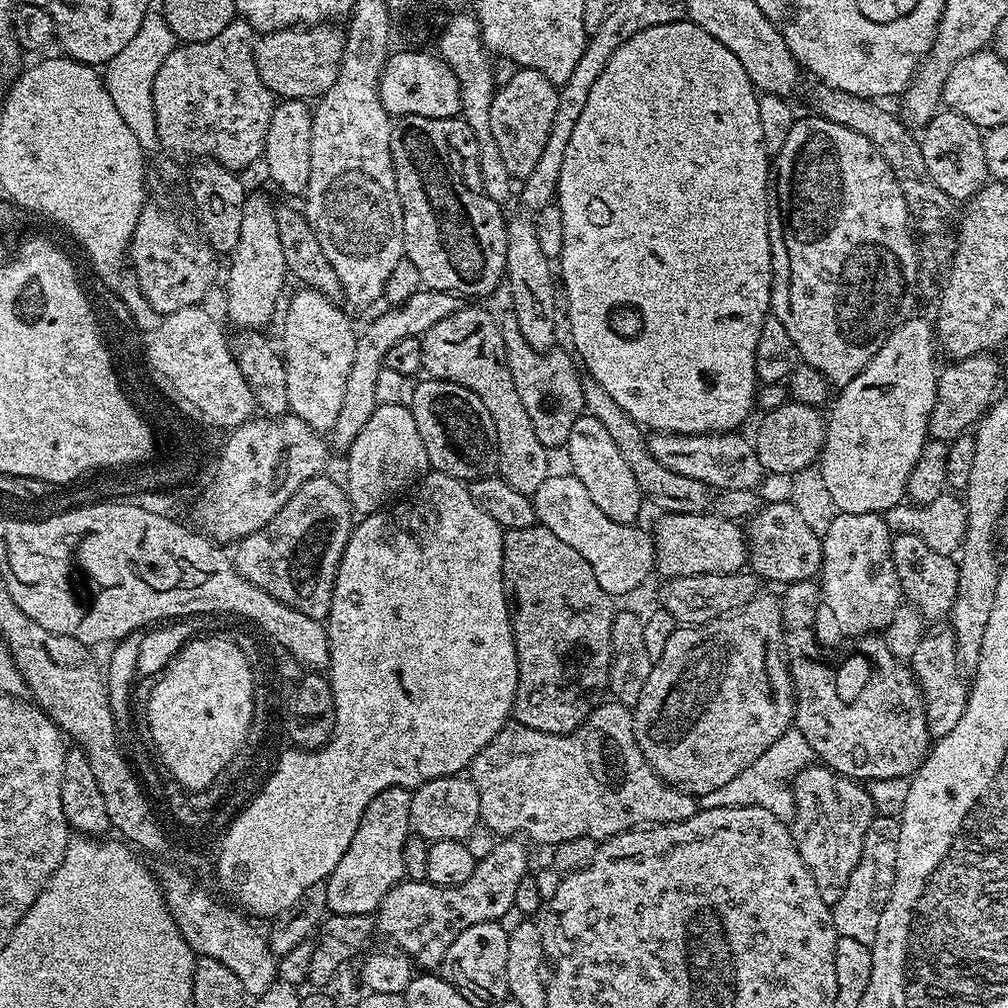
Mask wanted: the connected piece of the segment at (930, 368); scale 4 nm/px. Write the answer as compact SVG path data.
M913 314L908 317L906 322L902 322L893 330L890 338L886 338L886 342L882 342L881 348L878 349L878 354L874 354L874 358L870 358L868 365L853 380L839 389L840 397L837 398L836 405L834 405L834 400L831 405L831 408L833 407L832 413L829 411L826 416L828 429L824 439L824 449L820 451L818 461L823 481L826 482L826 487L832 499L832 507L836 512L845 512L846 514L874 514L879 512L883 514L905 499L910 470L914 470L914 462L918 462L918 454L922 454L922 446L930 439L928 423L936 401L936 378L938 375L938 363L936 364L935 358L932 357L932 344L934 348L933 325L929 321L927 324L919 314Z

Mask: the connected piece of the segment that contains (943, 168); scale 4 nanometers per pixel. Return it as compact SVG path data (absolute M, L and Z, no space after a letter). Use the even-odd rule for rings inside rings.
M937 111L936 115L923 125L919 142L922 146L922 158L926 161L926 170L930 170L930 178L934 178L942 194L946 194L954 202L967 202L989 183L986 153L982 151L983 137L981 128L970 122L970 118L962 118L962 114L957 112Z

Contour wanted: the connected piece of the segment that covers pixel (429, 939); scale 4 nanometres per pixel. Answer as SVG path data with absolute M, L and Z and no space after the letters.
M516 838L493 843L492 852L476 861L474 874L466 878L462 886L443 888L429 884L424 878L401 880L388 891L386 898L382 898L375 913L377 933L384 935L393 949L403 952L417 969L439 969L442 958L446 958L446 950L450 950L462 930L478 922L498 921L506 910L514 907L518 882L530 872L528 852L523 846Z

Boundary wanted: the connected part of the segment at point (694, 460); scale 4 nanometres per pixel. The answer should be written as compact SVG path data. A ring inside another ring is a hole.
M739 431L703 432L697 436L680 436L676 432L657 432L647 437L648 449L662 466L707 484L709 489L730 490L757 489L766 475L762 462L758 462L756 445L751 439L739 436Z

